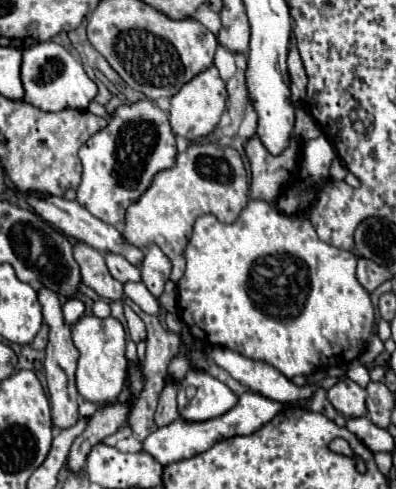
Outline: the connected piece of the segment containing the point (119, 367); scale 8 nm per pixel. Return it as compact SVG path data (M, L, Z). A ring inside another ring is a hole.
M81 316L73 326L73 344L79 350L77 362L77 390L79 394L95 404L115 402L125 384L125 330L115 318L95 318Z

